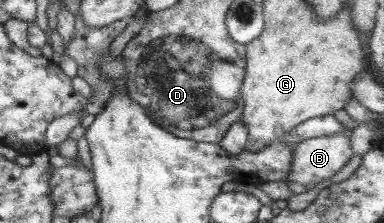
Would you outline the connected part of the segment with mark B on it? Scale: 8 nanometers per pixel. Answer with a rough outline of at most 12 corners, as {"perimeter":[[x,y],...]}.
{"perimeter":[[351,129],[296,144],[287,183],[332,178],[354,156]]}

